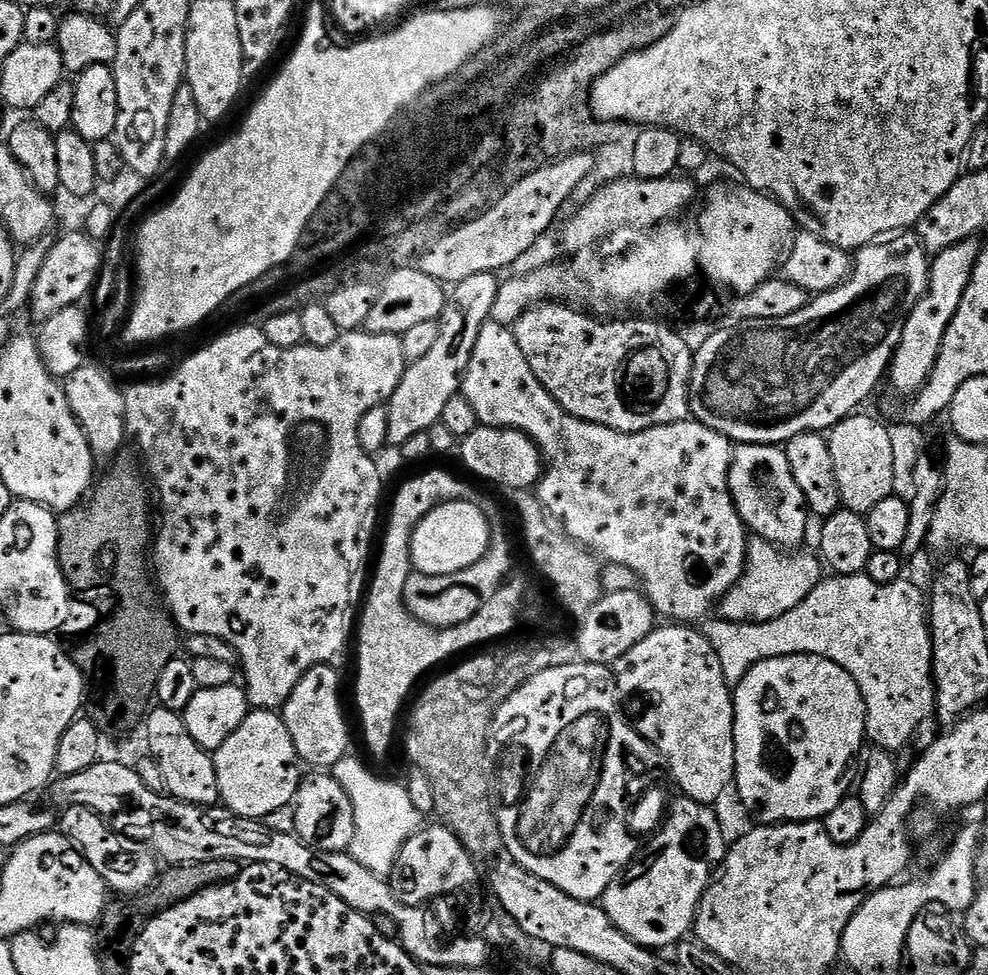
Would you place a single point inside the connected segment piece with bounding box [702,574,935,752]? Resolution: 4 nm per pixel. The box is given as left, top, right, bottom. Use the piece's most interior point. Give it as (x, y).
(880, 634)

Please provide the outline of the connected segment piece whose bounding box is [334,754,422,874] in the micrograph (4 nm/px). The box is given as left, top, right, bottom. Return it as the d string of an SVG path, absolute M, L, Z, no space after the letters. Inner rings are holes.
M346 755L334 765L335 778L342 786L342 790L346 790L346 794L350 798L350 806L354 810L354 834L350 852L362 866L366 866L372 872L388 874L394 868L404 844L421 829L422 815L414 808L407 787L403 783L395 784L394 781L387 780L384 776L375 776L362 761L355 760L354 756Z

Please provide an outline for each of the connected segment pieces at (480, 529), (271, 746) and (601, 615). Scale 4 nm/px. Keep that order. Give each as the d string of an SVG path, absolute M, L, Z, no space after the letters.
M451 500L439 504L418 526L412 535L412 567L422 574L458 574L486 554L491 544L492 525L483 514L481 505Z
M252 710L248 717L218 746L218 750L212 753L214 770L218 774L218 790L220 791L220 804L229 808L235 816L245 816L251 820L263 821L264 816L272 816L280 812L284 807L291 805L296 799L296 793L300 790L302 775L302 761L294 750L294 738L290 738L290 730L286 730L283 715L276 710Z
M631 587L626 590L618 590L617 592L605 592L601 596L600 601L579 621L579 624L580 629L576 628L574 635L577 636L583 647L584 659L589 664L608 664L616 661L622 654L626 654L626 650L630 650L646 634L652 632L653 628L657 627L658 613L643 591Z

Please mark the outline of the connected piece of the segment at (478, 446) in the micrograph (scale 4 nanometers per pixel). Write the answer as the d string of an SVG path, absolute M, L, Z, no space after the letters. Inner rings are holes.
M477 426L469 436L463 437L458 444L460 460L480 480L489 480L492 484L505 484L508 490L517 488L535 489L542 479L542 457L532 437L512 428L489 428Z

